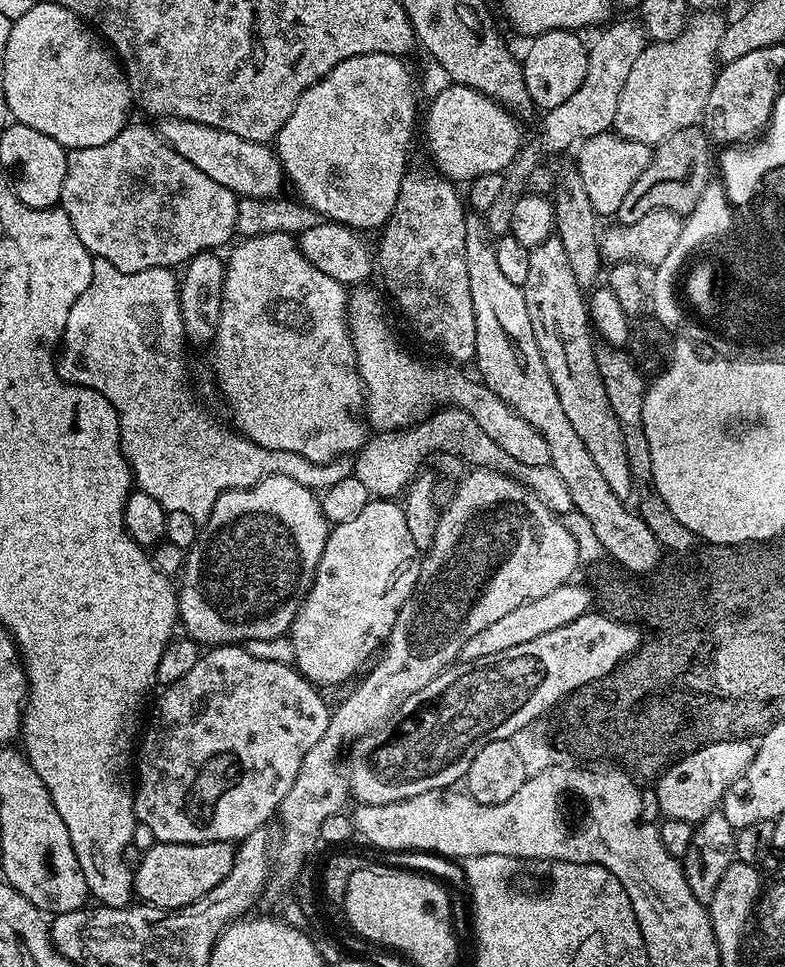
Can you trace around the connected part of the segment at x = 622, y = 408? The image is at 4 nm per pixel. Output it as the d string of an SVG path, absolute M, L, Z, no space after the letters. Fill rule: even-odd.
M601 343L596 349L596 361L598 374L602 374L602 386L606 386L606 399L610 402L610 410L614 410L614 418L618 418L618 426L622 430L622 446L626 462L630 462L634 500L637 503L635 511L642 518L642 522L646 522L646 527L654 533L654 538L658 538L665 553L691 553L697 547L698 538L689 528L682 526L682 522L678 522L674 510L666 506L662 494L658 494L656 485L652 482L650 442L646 442L646 426L642 422L642 406L646 402L649 381L623 347Z

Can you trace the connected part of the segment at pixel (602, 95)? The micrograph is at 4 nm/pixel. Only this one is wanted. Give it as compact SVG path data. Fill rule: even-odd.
M639 19L620 20L612 24L596 41L591 41L588 49L588 65L586 78L582 78L582 86L562 102L562 106L549 108L543 113L544 125L540 128L538 141L525 143L514 162L503 172L502 191L494 204L484 214L484 221L491 239L497 240L509 235L514 216L514 206L523 196L528 177L538 167L543 165L546 156L554 152L564 152L567 148L575 149L585 140L594 138L598 134L609 131L614 122L614 114L618 111L618 94L622 94L622 85L634 67L638 54L647 48L650 41Z

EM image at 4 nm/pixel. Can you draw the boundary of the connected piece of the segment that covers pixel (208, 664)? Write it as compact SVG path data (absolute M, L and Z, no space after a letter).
M221 644L209 647L184 677L178 678L178 682L167 685L161 692L164 693L157 698L156 709L153 710L149 720L147 717L146 727L139 737L138 755L134 760L134 772L138 777L134 795L139 827L143 831L145 828L153 836L151 839L161 844L201 844L202 842L232 844L245 840L254 831L263 829L266 825L264 823L271 816L273 819L279 813L282 798L290 794L290 786L294 786L294 778L298 778L298 766L302 766L302 758L306 758L306 753L318 743L318 738L326 734L330 704L320 697L321 689L311 684L304 675L296 671L293 665L254 658L254 654L250 654L247 647L238 644Z

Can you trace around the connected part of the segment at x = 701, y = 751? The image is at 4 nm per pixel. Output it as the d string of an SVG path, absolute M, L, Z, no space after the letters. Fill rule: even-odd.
M727 740L707 744L681 757L659 775L658 782L655 781L661 815L665 819L699 823L721 805L730 786L743 779L754 752L755 745L751 741Z

